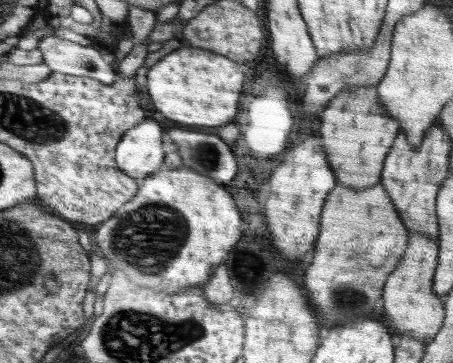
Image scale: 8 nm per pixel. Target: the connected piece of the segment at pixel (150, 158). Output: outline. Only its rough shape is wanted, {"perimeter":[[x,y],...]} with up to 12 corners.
{"perimeter":[[146,118],[124,133],[115,162],[143,181],[164,165],[163,127]]}

